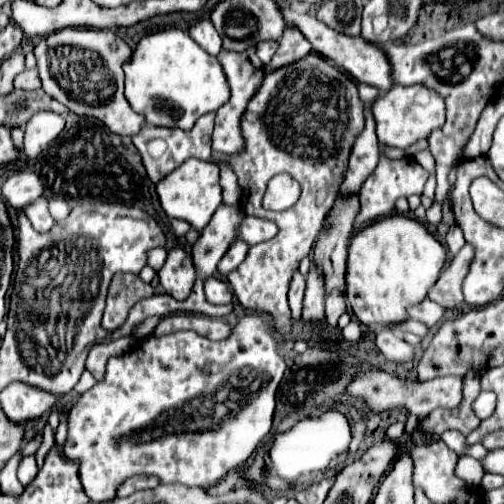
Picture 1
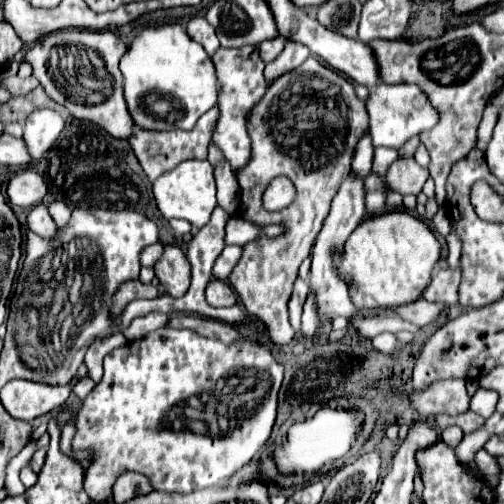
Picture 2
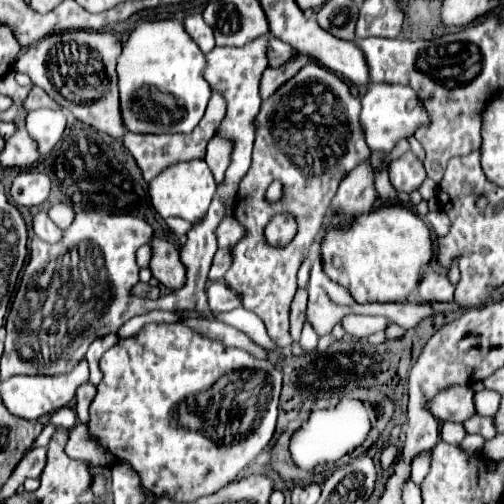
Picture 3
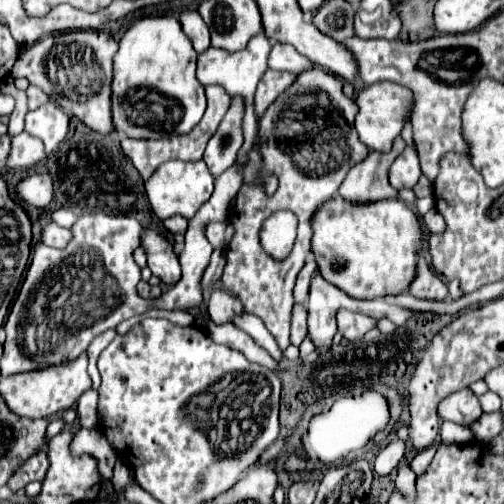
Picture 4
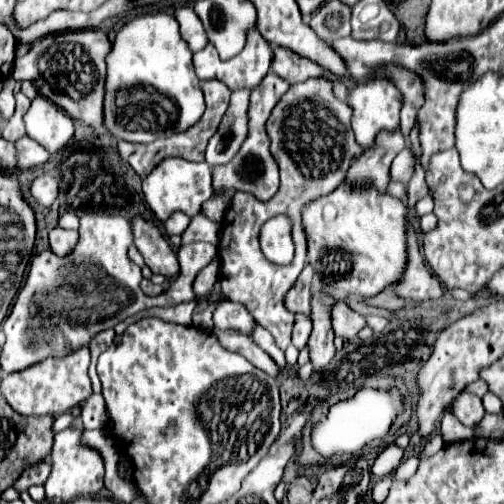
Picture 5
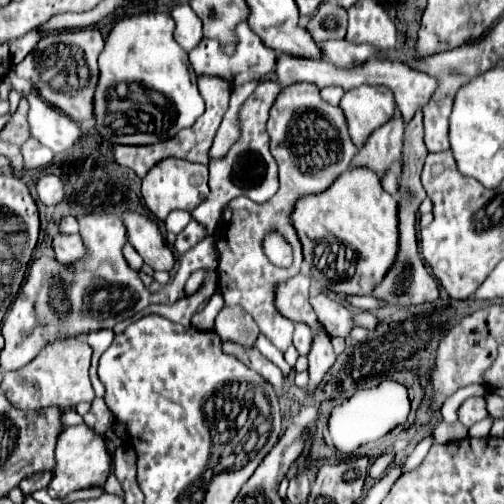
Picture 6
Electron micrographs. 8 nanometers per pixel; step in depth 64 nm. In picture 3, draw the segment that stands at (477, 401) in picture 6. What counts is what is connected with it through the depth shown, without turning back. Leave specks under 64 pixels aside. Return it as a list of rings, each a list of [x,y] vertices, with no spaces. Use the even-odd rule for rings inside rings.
[[[450,386],[428,400],[428,410],[434,414],[434,418],[442,422],[464,422],[472,414],[476,414],[472,398],[474,390],[470,386]]]

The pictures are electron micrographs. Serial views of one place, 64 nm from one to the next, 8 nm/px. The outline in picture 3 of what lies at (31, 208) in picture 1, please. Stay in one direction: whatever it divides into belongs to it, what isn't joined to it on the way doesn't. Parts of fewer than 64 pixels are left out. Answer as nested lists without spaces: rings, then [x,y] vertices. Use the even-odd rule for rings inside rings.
[[[38,210],[34,216],[32,216],[32,230],[38,238],[42,238],[44,242],[58,242],[62,238],[62,230],[48,218],[48,214],[44,210]]]

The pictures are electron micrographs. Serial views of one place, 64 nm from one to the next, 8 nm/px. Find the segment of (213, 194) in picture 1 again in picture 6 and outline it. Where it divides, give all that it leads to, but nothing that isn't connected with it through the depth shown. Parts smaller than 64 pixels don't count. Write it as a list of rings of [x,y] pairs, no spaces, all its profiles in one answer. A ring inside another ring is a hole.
[[[164,158],[156,168],[152,168],[152,172],[148,172],[148,176],[142,178],[144,204],[158,220],[166,220],[172,210],[192,212],[200,202],[204,202],[204,198],[208,198],[208,192],[208,166],[180,158]]]

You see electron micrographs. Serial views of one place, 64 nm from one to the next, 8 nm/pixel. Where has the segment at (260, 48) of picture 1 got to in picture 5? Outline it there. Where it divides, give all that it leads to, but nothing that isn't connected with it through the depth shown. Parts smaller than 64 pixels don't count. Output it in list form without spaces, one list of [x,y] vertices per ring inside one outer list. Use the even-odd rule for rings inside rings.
[[[274,48],[272,70],[278,76],[284,76],[284,80],[288,80],[290,84],[312,76],[322,76],[322,68],[318,64],[290,52],[290,48]]]

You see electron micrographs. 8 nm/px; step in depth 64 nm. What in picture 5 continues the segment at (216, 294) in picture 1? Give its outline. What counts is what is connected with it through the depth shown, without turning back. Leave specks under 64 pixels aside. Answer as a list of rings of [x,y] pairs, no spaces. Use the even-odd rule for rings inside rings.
[[[220,298],[216,302],[212,320],[216,328],[236,328],[240,332],[248,332],[248,336],[252,334],[254,318],[248,314],[248,310],[240,302],[230,302],[226,298]]]

